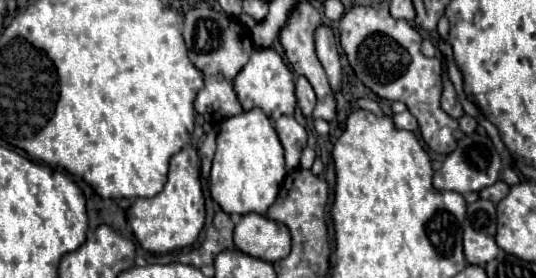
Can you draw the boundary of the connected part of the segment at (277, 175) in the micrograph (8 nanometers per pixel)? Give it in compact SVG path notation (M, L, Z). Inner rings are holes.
M261 109L243 111L239 117L229 117L221 123L221 131L217 135L217 151L209 175L209 193L225 213L265 215L267 209L275 203L283 179L283 147L273 123Z

